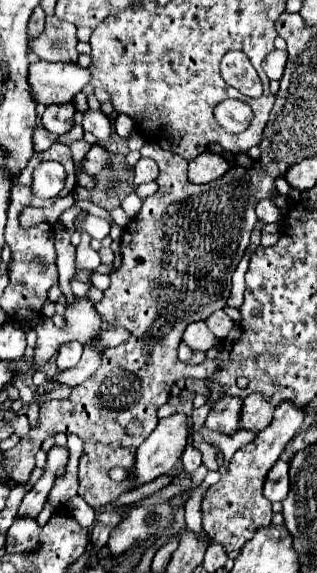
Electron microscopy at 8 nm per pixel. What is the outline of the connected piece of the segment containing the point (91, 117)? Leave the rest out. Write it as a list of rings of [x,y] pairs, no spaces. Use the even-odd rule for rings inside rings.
[[[88,109],[88,111],[84,113],[82,127],[84,127],[84,131],[90,131],[96,139],[108,139],[110,133],[112,133],[112,121],[110,121],[110,117],[104,115],[102,111],[92,111],[92,109]]]

